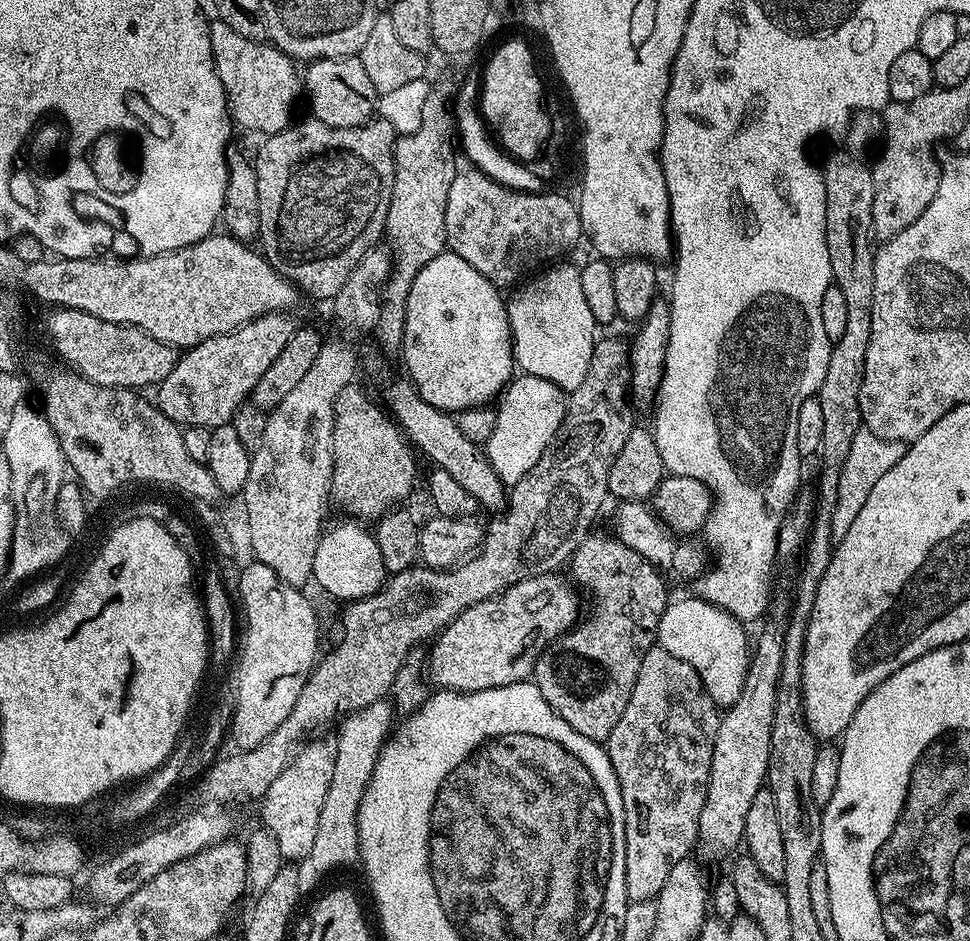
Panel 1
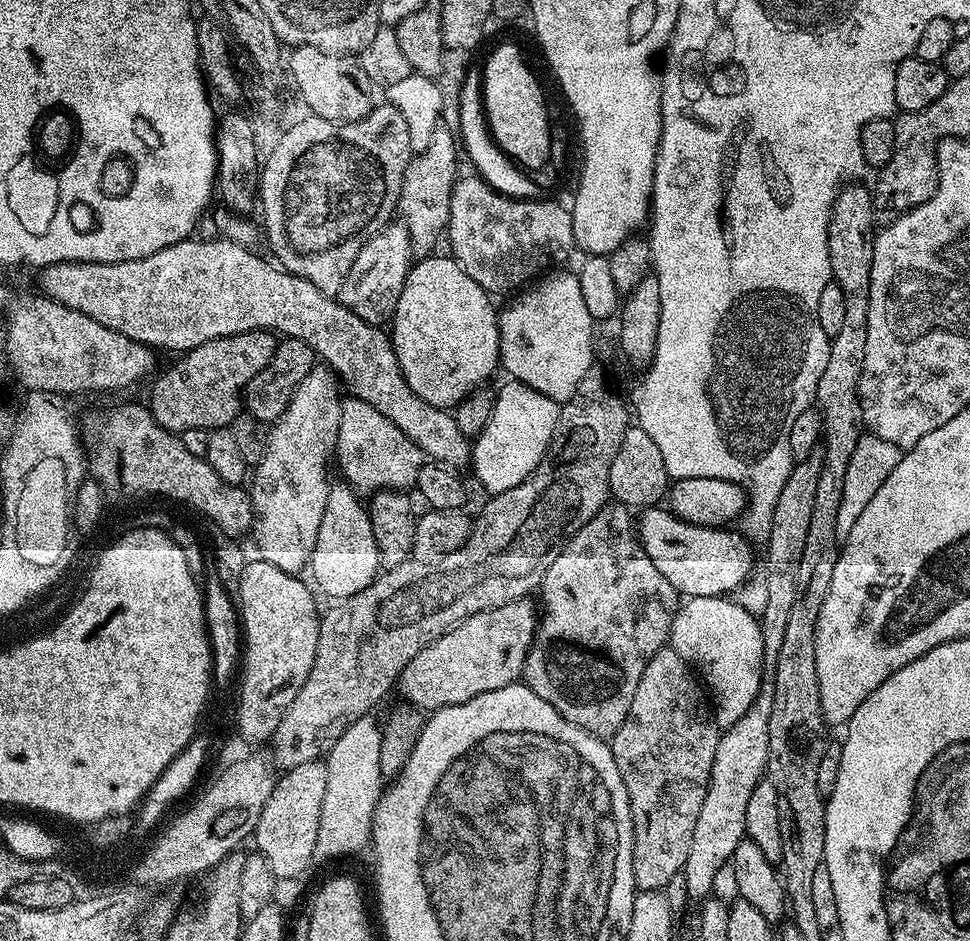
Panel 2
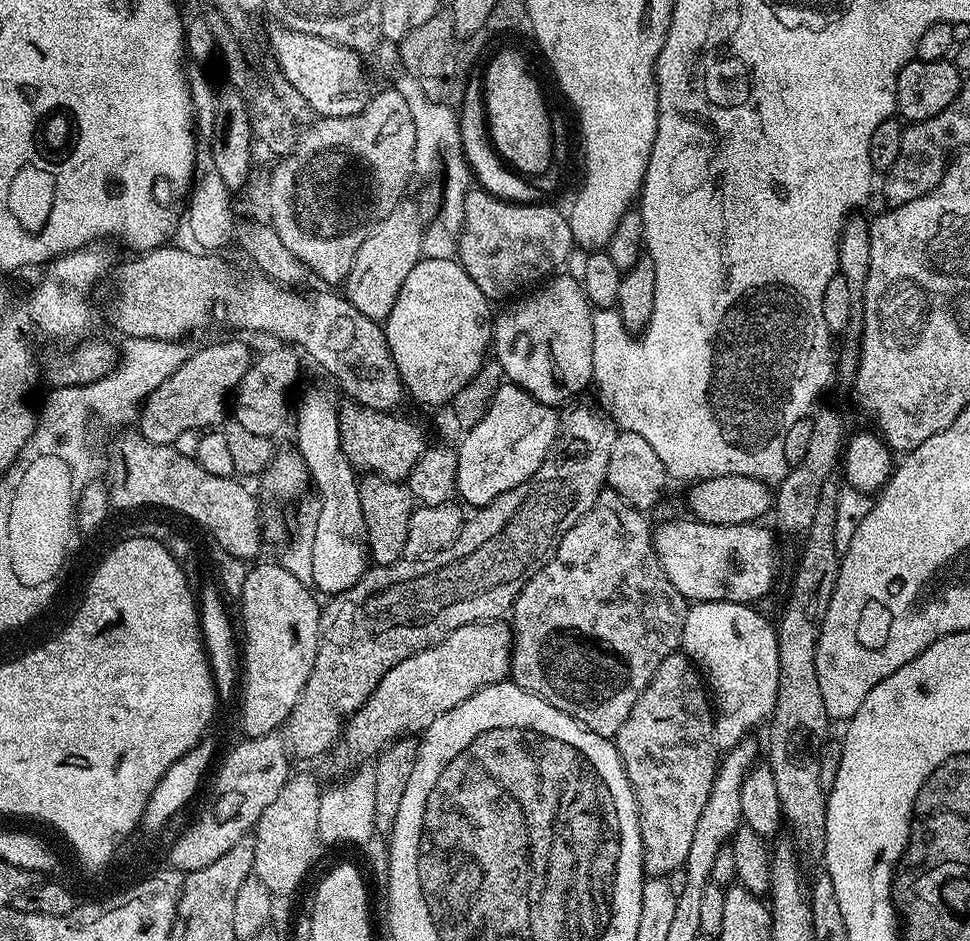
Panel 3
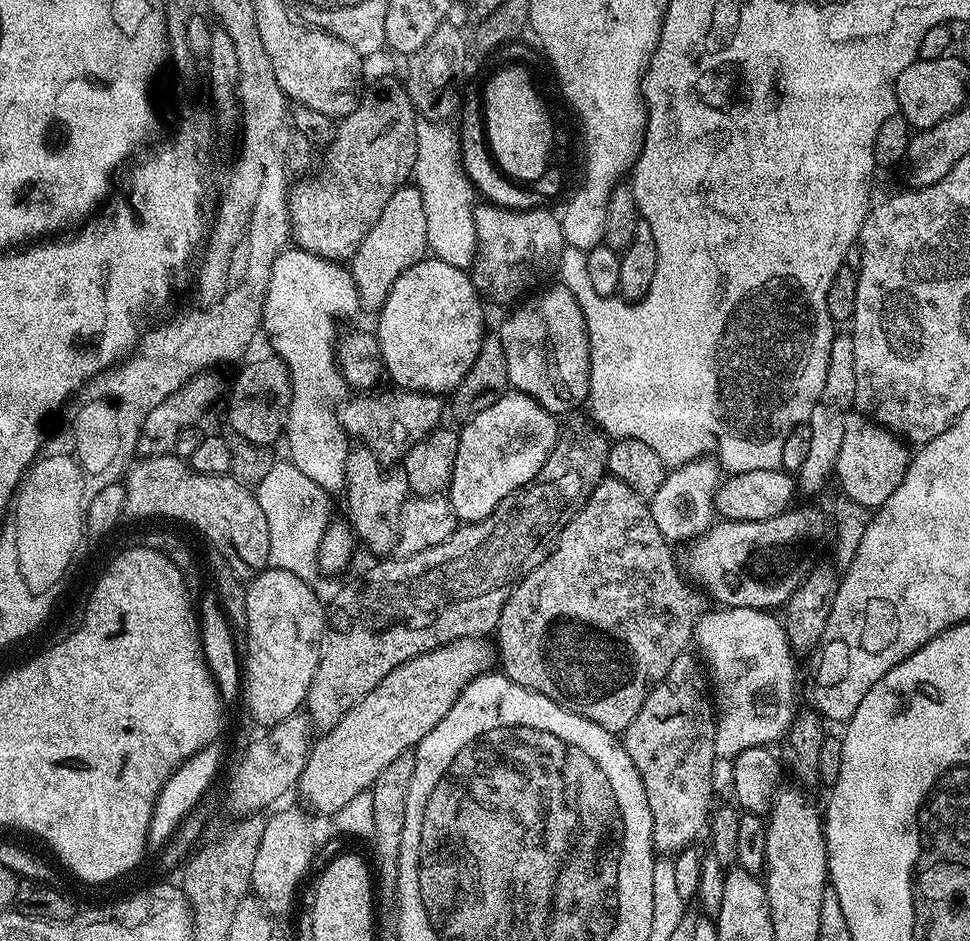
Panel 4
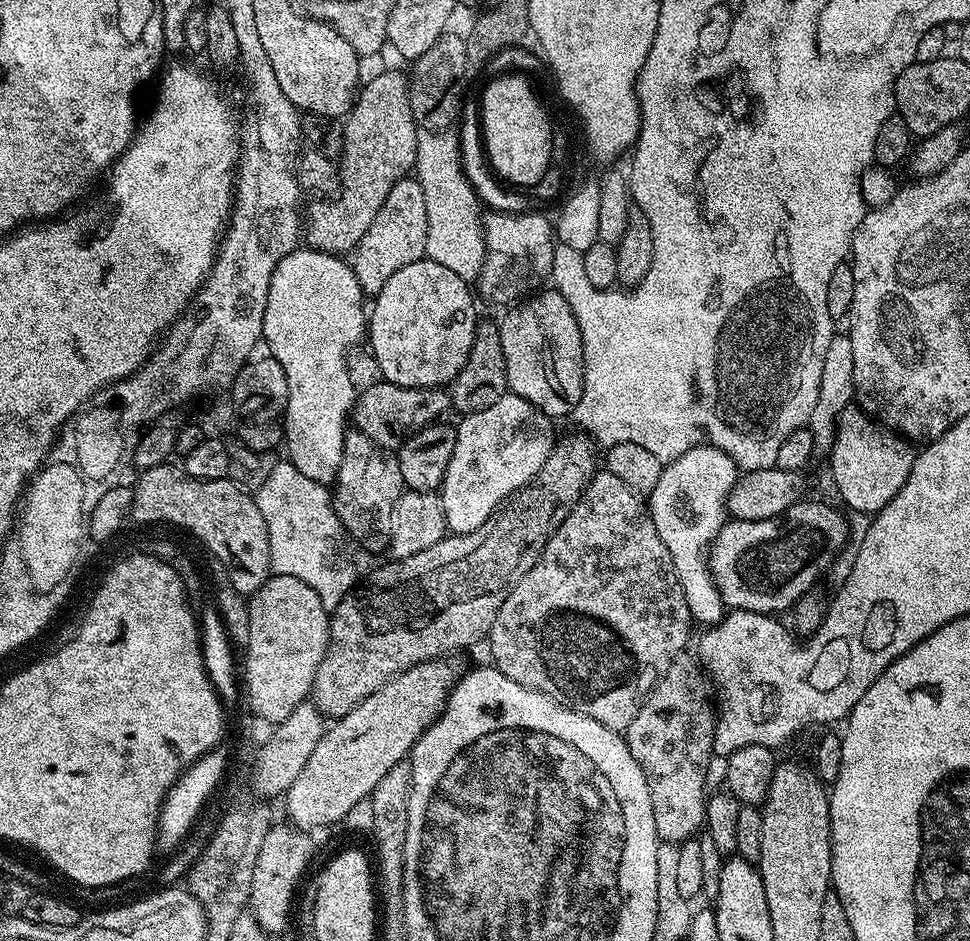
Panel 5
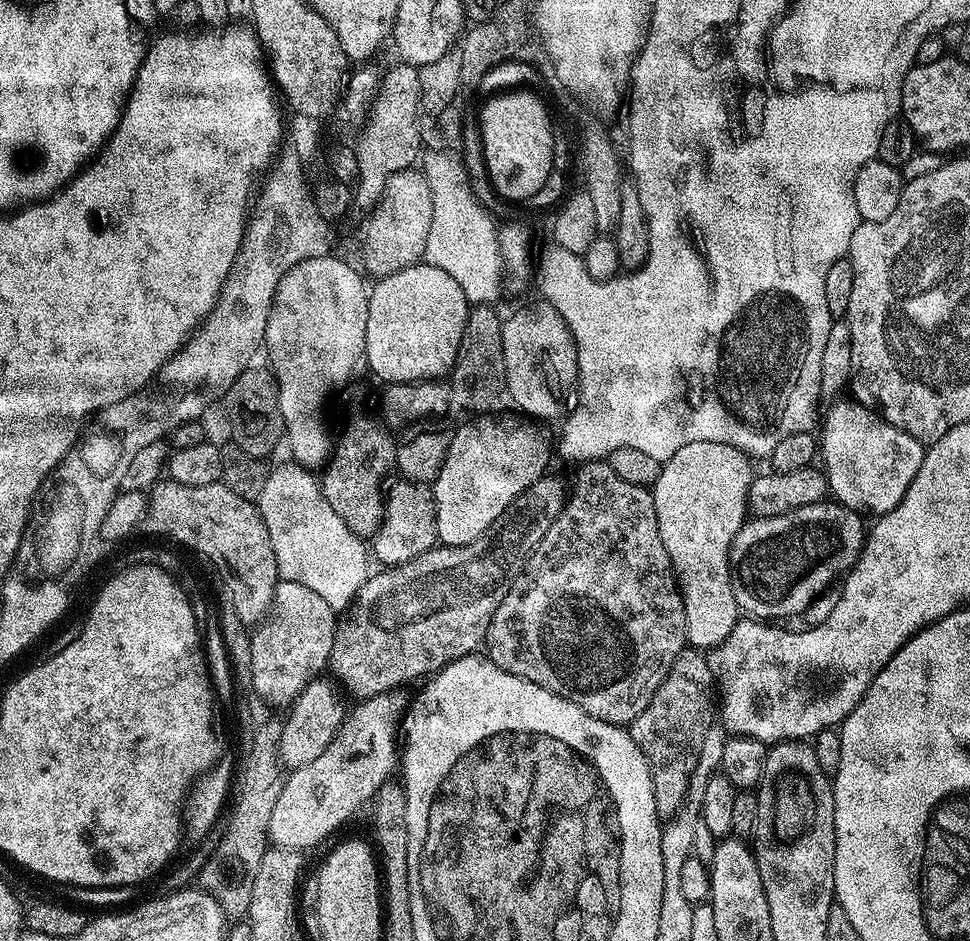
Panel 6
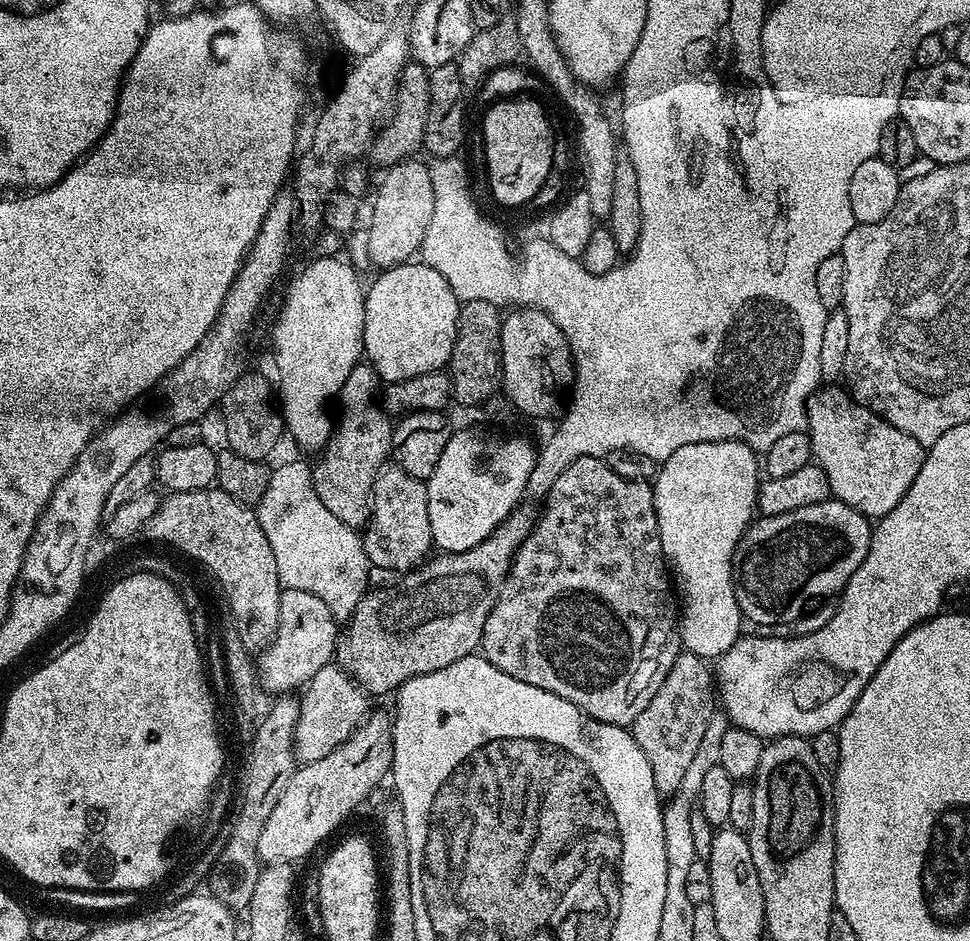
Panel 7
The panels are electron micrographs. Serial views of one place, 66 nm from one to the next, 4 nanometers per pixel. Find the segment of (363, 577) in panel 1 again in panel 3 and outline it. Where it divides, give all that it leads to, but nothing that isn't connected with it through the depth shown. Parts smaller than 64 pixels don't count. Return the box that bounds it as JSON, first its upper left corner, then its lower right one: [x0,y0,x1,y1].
[294,384,370,597]

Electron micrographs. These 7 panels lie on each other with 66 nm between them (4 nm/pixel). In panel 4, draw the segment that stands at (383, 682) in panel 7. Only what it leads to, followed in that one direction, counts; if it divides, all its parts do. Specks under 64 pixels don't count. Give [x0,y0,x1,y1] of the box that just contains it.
[306,424,610,730]

